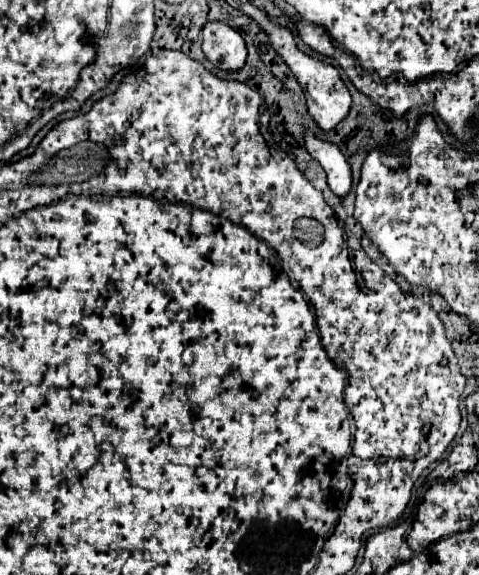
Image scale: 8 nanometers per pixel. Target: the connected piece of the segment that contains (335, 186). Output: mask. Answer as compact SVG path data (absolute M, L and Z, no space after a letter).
M310 129L304 131L304 143L306 151L324 167L330 189L338 197L344 197L352 187L352 175L350 175L350 165L346 163L338 145L330 141L320 141L316 133Z

